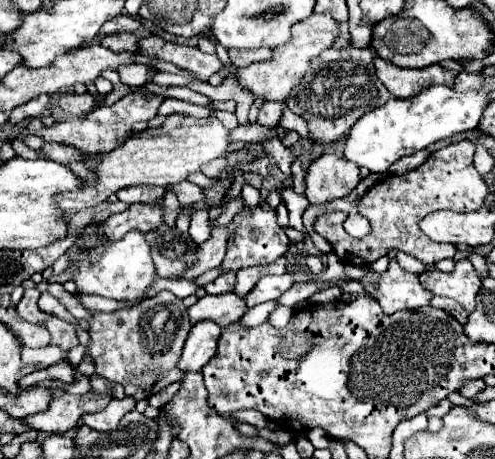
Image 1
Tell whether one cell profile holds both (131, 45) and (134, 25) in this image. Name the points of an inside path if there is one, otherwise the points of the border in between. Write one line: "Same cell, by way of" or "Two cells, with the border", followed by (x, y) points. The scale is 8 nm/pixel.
Two cells, with the border (99, 38), (103, 38), (107, 35), (112, 35), (115, 33), (139, 33)

